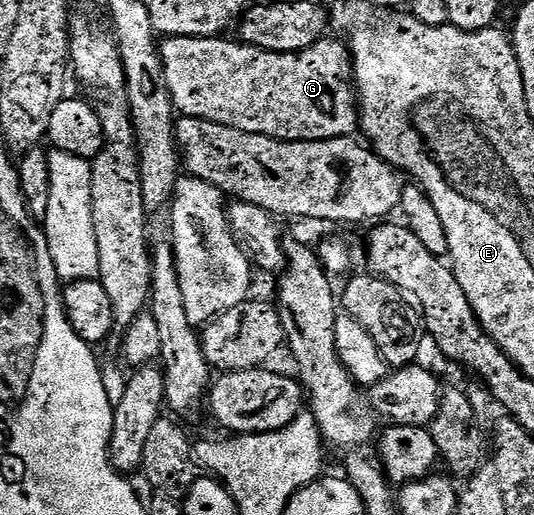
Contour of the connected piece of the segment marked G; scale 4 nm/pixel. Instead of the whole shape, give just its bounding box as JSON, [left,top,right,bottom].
[158,35,357,141]

